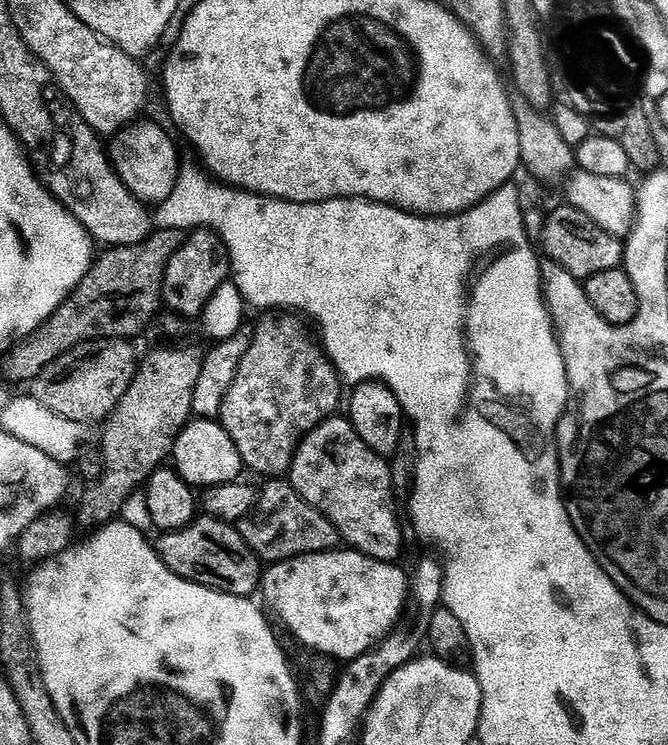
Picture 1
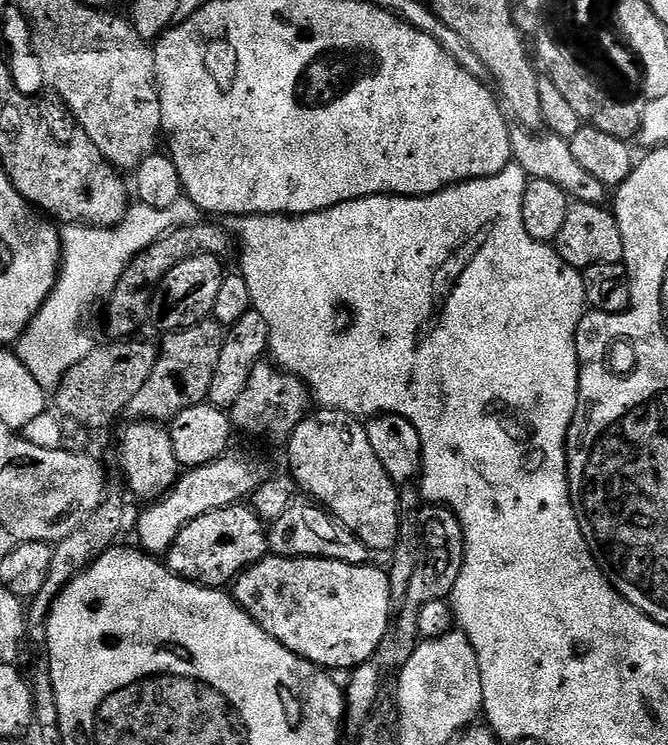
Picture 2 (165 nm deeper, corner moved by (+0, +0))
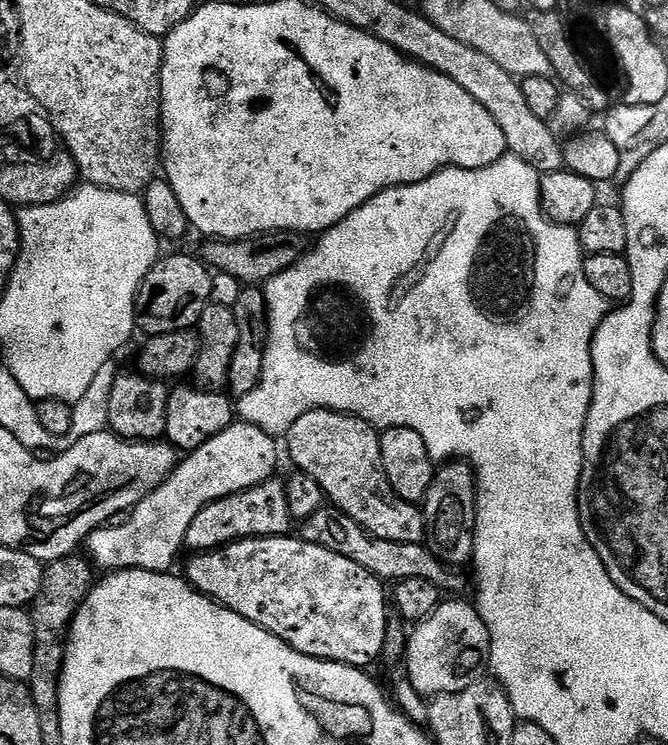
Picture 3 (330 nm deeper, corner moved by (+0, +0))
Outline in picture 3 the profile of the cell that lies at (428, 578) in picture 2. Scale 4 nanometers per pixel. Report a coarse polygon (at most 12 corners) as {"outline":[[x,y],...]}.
{"outline":[[433,471],[422,501],[426,546],[442,562],[471,561],[476,473]]}

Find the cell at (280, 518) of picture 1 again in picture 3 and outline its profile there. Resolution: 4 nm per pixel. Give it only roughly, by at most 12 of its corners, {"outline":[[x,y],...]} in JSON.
{"outline":[[331,506],[303,520],[299,539],[382,582],[426,578],[469,591],[463,567],[424,544],[386,542]]}

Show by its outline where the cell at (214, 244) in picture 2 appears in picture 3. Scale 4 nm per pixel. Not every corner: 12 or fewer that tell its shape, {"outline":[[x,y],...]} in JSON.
{"outline":[[283,230],[207,241],[209,269],[260,286],[297,264],[307,235]]}

